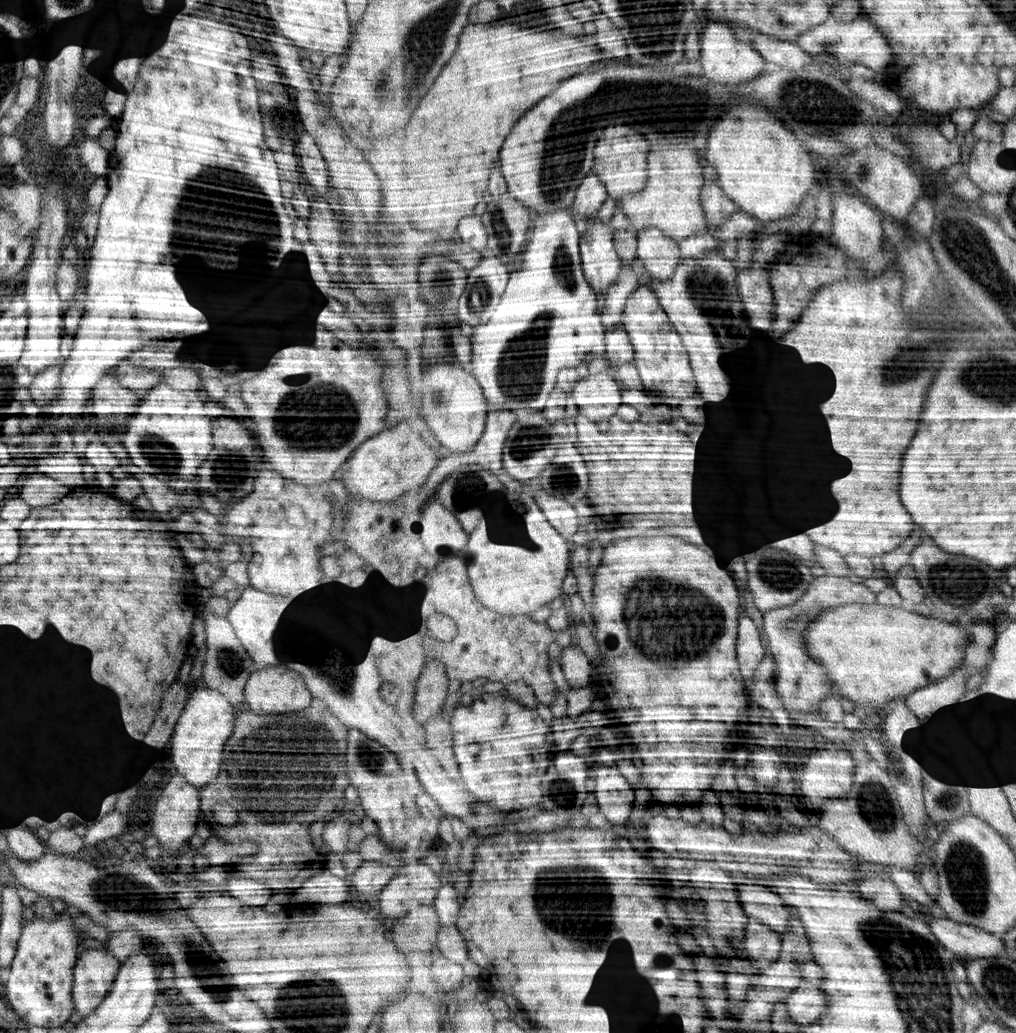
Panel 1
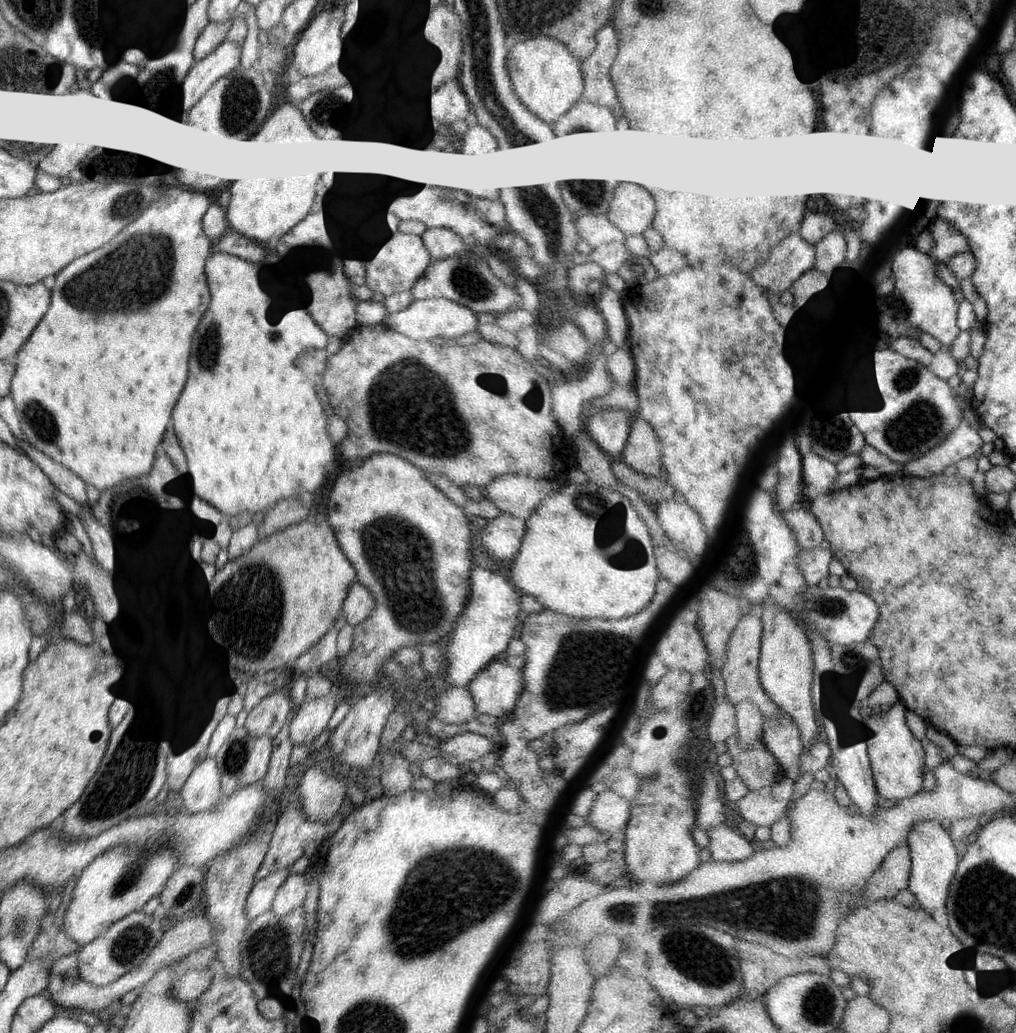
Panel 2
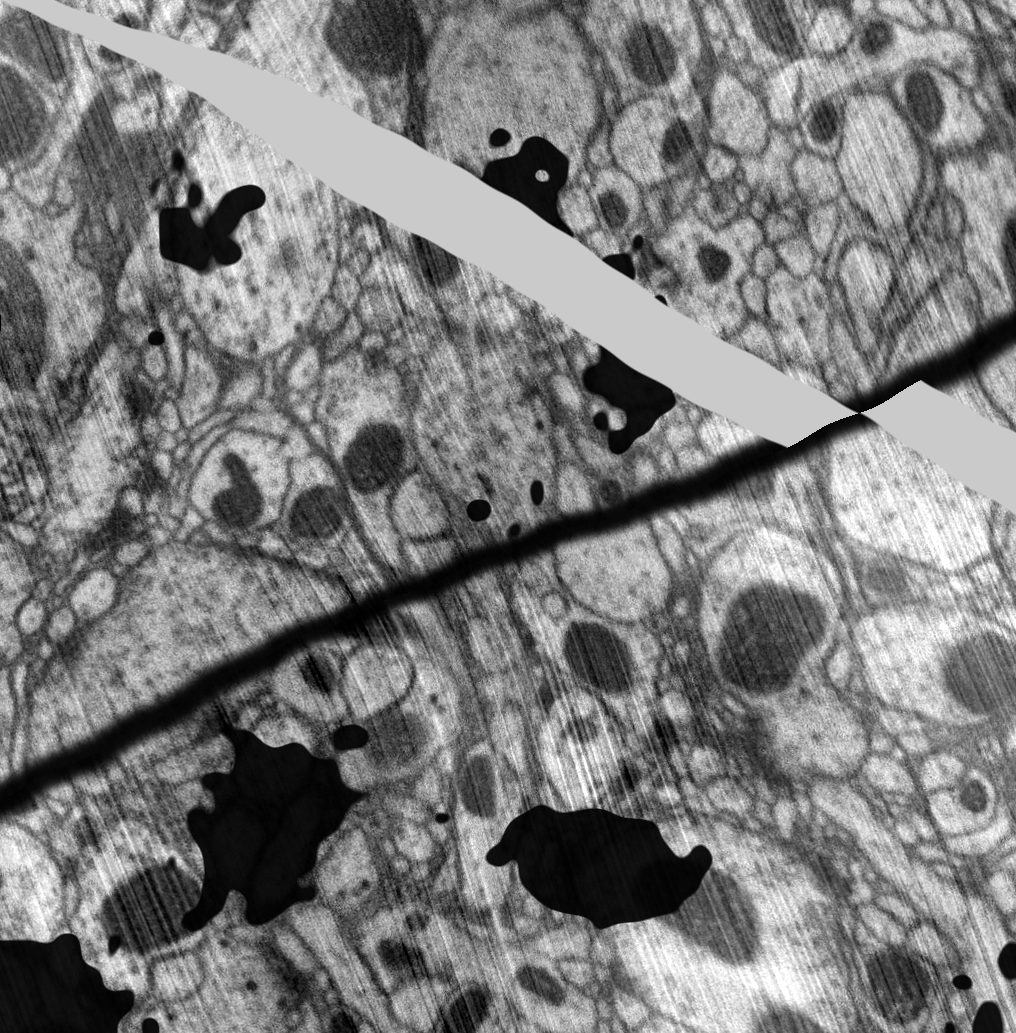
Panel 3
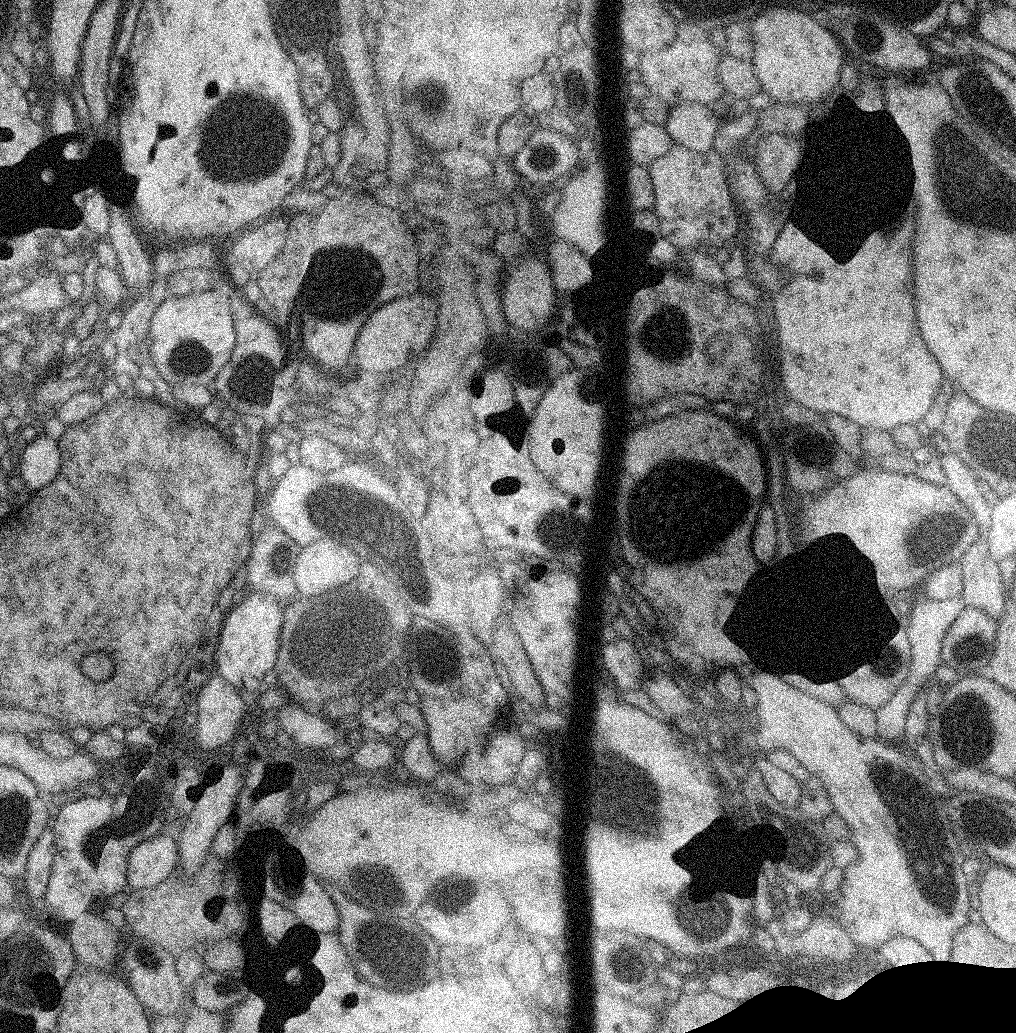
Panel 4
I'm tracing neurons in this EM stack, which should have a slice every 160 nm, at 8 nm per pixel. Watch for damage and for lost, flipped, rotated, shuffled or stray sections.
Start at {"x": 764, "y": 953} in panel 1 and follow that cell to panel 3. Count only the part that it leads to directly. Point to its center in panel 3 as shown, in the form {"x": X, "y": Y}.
{"x": 892, "y": 933}

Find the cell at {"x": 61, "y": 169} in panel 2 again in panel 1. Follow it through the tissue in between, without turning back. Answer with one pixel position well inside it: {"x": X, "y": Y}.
{"x": 990, "y": 168}

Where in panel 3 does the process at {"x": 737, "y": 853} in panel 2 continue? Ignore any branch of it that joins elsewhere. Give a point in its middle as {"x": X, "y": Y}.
{"x": 446, "y": 881}

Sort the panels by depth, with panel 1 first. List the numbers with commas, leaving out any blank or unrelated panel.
1, 4, 3, 2

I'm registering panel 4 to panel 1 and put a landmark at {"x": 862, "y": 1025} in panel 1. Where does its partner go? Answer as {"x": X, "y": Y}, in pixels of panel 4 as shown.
{"x": 866, "y": 867}

